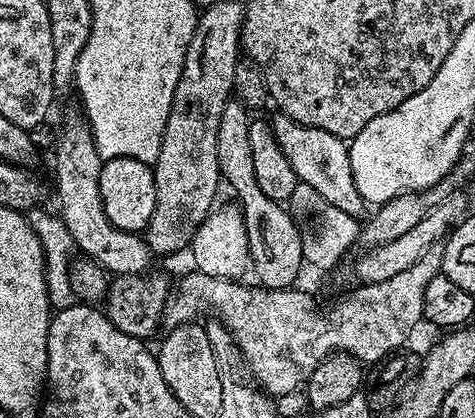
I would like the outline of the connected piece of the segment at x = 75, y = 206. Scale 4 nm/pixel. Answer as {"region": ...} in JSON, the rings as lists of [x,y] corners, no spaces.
{"region":[[[71,119],[64,125],[55,147],[55,187],[59,190],[57,214],[72,234],[74,246],[104,271],[112,276],[142,275],[150,268],[147,266],[153,260],[153,252],[142,234],[117,229],[113,221],[105,217],[105,205],[101,201],[101,169],[105,161],[98,155],[91,128],[79,119]]]}

